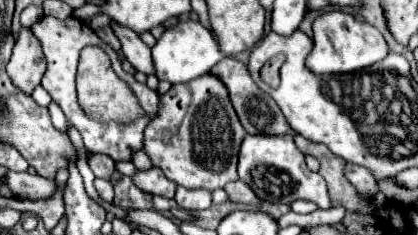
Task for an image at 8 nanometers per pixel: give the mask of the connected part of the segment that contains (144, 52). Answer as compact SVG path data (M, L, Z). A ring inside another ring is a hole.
M117 22L111 24L115 34L121 40L121 50L125 54L125 58L131 62L131 66L143 74L155 74L155 66L153 66L153 58L151 58L151 48L141 42L139 34L135 34L133 30L119 26Z

